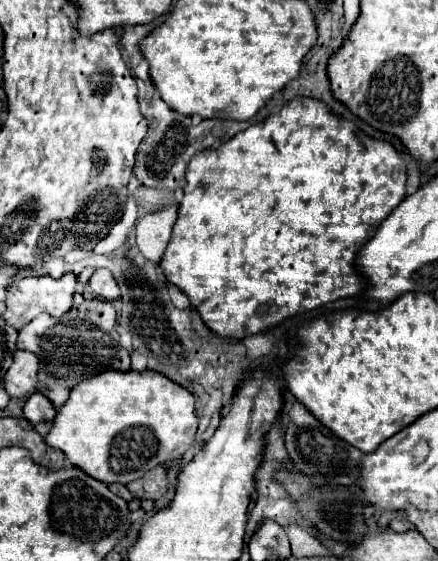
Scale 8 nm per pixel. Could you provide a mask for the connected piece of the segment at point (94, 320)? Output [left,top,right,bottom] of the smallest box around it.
[17,301,131,409]

